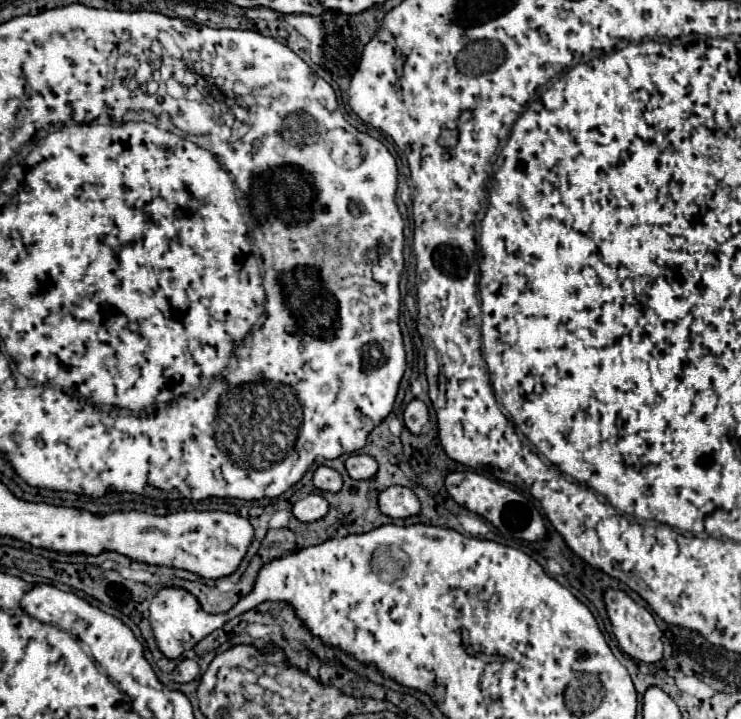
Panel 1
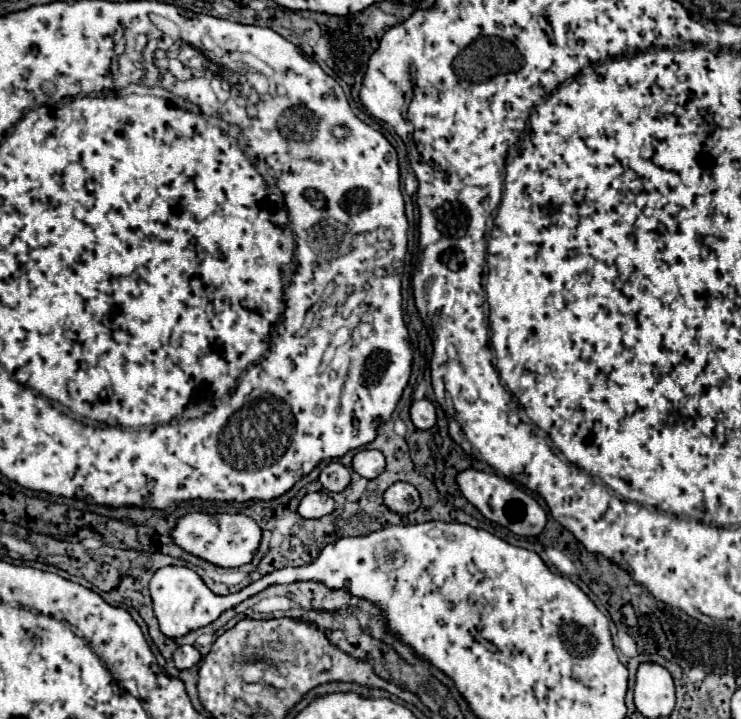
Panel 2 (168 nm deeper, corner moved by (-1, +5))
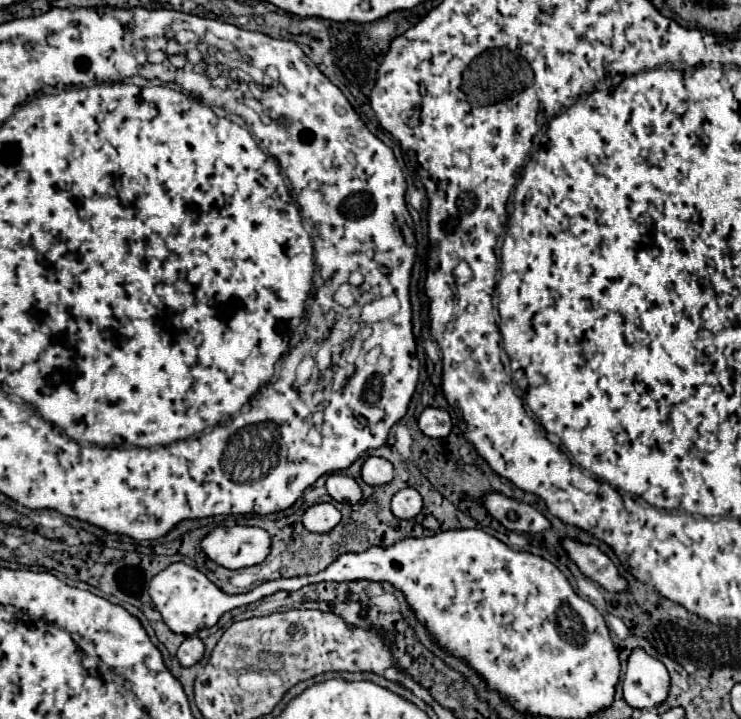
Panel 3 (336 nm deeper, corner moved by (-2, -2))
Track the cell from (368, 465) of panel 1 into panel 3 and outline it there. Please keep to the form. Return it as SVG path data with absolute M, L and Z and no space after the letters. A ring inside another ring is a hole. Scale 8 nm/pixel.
M369 457L363 463L361 477L371 487L387 485L393 479L393 465L387 459L383 459L383 457Z

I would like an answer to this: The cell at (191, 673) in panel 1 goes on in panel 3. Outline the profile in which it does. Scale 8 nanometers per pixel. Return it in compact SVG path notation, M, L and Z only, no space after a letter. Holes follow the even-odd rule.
M189 635L189 637L181 643L181 647L179 647L179 651L177 651L177 659L179 659L179 663L181 663L183 667L191 667L191 665L195 665L195 663L203 657L203 653L205 653L203 641L201 641L197 635Z

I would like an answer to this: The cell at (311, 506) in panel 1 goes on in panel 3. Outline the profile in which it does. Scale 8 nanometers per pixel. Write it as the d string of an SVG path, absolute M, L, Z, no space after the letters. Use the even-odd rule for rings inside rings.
M317 503L309 507L301 519L307 531L329 533L341 521L341 513L331 503Z

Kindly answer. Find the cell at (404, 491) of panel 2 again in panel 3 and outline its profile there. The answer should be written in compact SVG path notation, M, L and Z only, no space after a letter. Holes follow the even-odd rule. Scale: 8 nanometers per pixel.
M413 487L397 491L395 497L393 497L393 501L391 501L391 511L399 519L411 519L421 509L423 509L423 499L421 499L419 491L413 489Z

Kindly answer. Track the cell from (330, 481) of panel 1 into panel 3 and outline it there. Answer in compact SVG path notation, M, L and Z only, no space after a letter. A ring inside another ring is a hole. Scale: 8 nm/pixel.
M333 473L327 479L327 491L329 495L339 501L339 503L349 503L349 505L357 505L363 497L361 487L357 485L357 481L349 475L343 473Z

